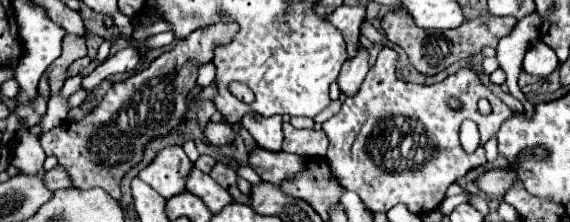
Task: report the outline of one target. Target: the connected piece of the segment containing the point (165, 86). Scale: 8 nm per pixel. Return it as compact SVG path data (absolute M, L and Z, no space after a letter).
M217 23L217 25L209 25L205 29L199 29L199 31L191 33L187 39L177 41L171 51L167 51L167 53L159 55L157 59L153 59L147 69L139 71L137 75L129 77L123 83L111 85L111 89L107 91L103 101L83 121L79 121L79 123L65 121L59 127L43 133L41 135L41 145L45 149L45 155L55 155L59 159L59 165L63 165L69 171L69 175L73 179L73 185L77 189L101 187L113 199L121 201L121 179L125 177L125 173L143 159L145 145L151 139L163 137L163 135L169 135L169 133L177 133L181 129L181 125L187 119L187 95L195 87L199 67L209 63L213 59L213 49L219 47L219 43L227 45L237 29L239 27L235 23Z

